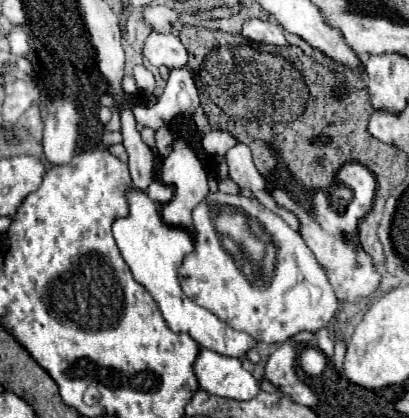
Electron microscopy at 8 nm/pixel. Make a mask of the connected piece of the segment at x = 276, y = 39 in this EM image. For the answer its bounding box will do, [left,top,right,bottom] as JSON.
[242,18,286,44]

